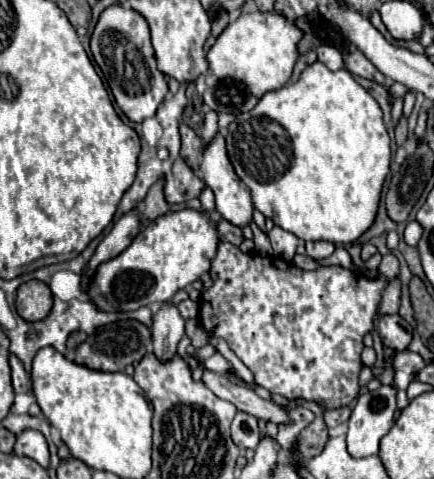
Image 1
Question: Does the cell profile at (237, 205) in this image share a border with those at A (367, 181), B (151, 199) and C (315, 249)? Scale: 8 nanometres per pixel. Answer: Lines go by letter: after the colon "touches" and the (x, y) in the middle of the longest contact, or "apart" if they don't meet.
A: touches (240, 178)
B: apart
C: apart

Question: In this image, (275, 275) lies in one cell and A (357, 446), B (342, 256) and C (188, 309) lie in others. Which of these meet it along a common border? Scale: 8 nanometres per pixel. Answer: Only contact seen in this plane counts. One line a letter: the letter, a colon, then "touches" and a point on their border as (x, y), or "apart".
A: touches (357, 396)
B: touches (339, 265)
C: touches (198, 308)

